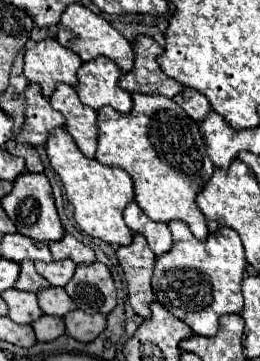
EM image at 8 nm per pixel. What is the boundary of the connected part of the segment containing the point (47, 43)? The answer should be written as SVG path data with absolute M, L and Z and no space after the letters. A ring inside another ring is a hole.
M46 38L32 44L24 54L24 76L42 86L46 98L52 96L58 82L78 86L78 68L82 60L76 52L60 46L56 40Z

